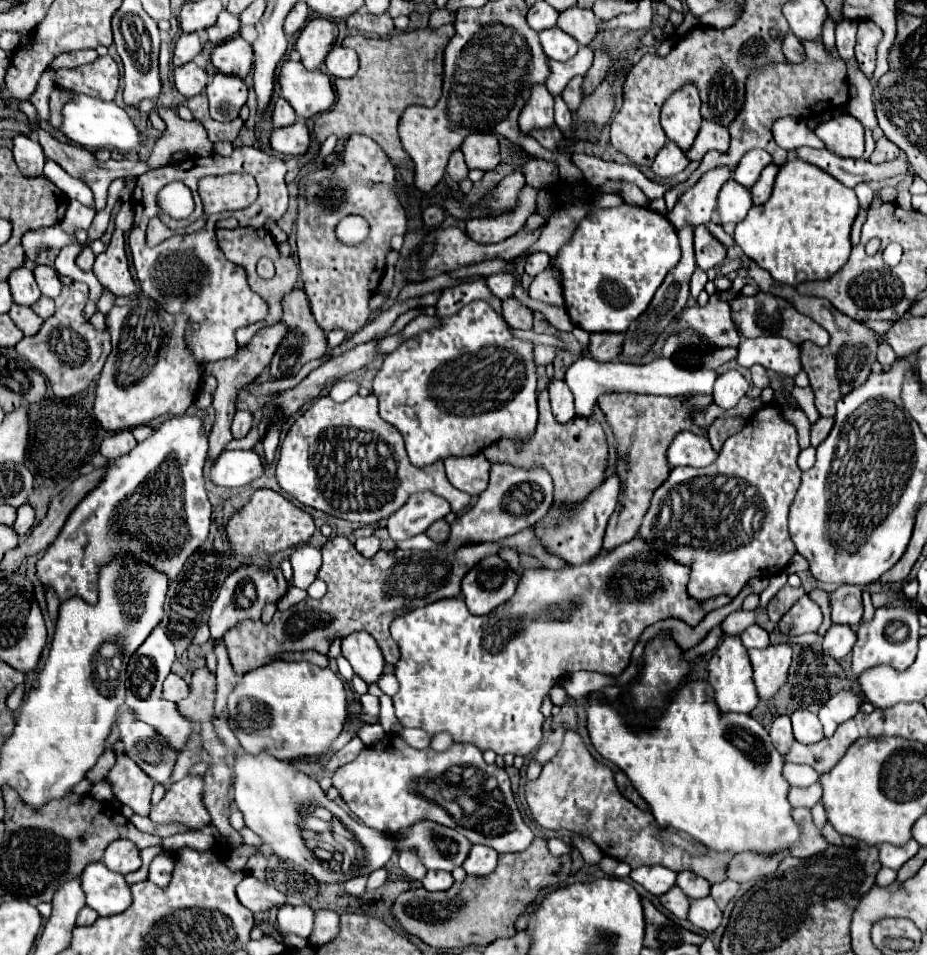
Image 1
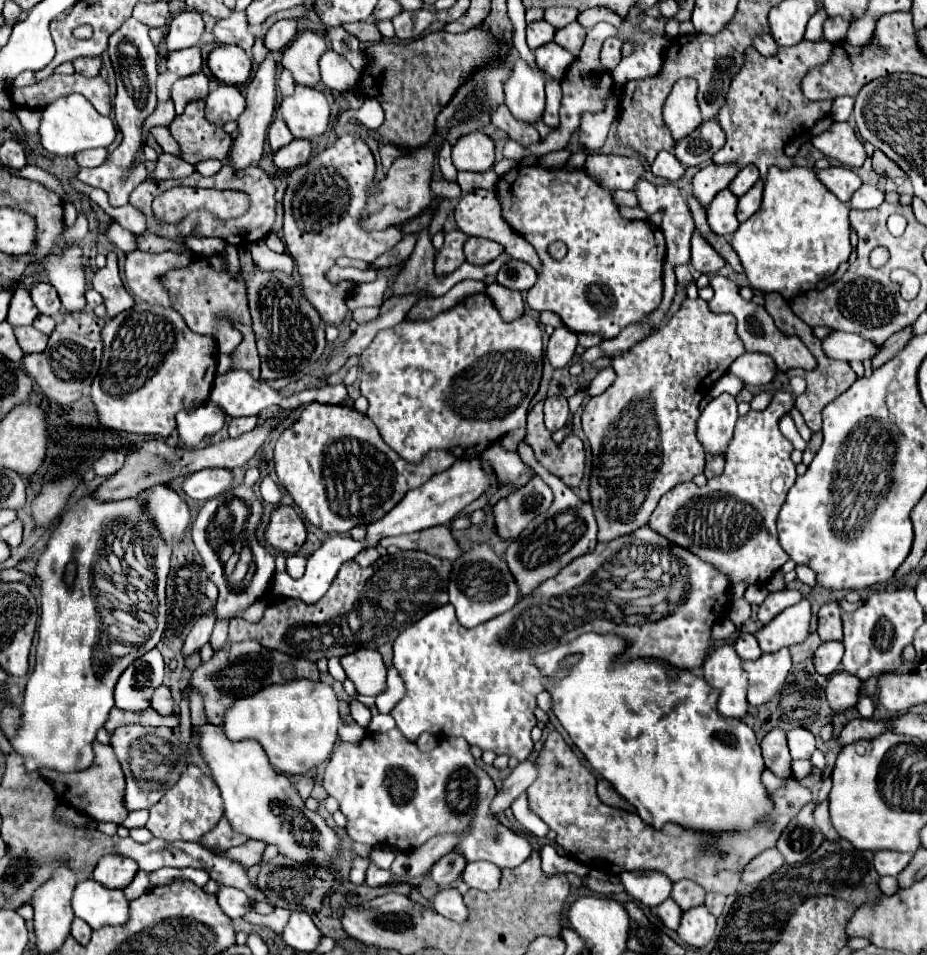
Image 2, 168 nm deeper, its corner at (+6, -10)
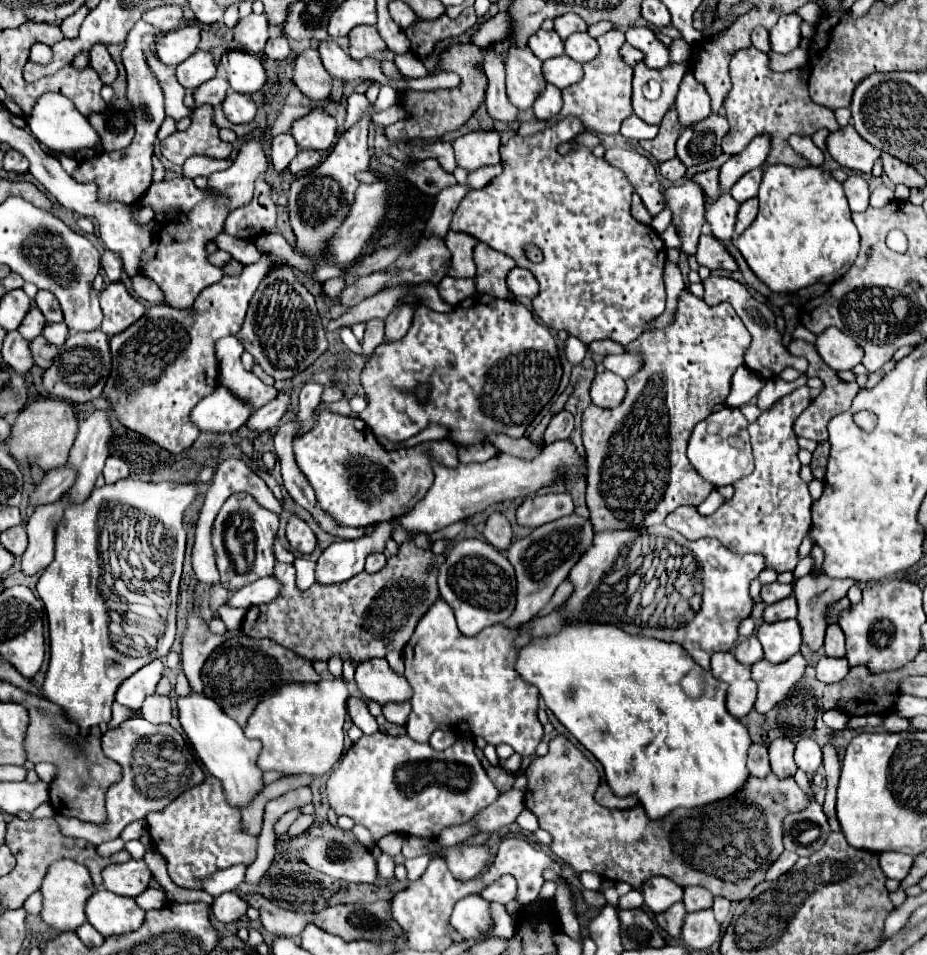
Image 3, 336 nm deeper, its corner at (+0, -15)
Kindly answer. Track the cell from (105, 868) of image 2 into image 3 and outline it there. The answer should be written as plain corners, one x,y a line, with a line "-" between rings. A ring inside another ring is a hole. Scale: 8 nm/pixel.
128,860
124,864
110,864
102,872
104,886
120,896
136,898
148,888
152,878
144,860

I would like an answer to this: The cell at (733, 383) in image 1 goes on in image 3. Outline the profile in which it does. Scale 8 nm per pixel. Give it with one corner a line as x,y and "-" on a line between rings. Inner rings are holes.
726,406
696,424
688,440
688,460
692,468
714,488
732,486
742,476
748,476
754,470
754,460
748,440
748,422
744,414
738,408

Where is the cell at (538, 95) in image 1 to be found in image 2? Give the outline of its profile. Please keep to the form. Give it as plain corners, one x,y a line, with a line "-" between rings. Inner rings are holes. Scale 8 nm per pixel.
520,57
514,59
512,75
504,85
504,93
506,107
516,119
524,123
534,123
542,119
546,107
544,79
536,71
532,71

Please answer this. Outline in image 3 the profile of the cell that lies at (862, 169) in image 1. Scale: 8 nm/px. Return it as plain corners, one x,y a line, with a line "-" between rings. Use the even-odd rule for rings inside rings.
850,176
844,182
844,192
846,192
846,198
848,198
848,204
850,204
852,212
862,212
862,210
868,208
870,190
868,190
868,184
866,184
864,178

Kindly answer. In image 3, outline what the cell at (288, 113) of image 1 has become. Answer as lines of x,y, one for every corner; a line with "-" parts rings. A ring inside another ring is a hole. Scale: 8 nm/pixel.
280,134
272,140
272,152
270,152
270,162
272,166
282,172
288,168
288,164
294,160
298,148
296,148
296,142
290,134

